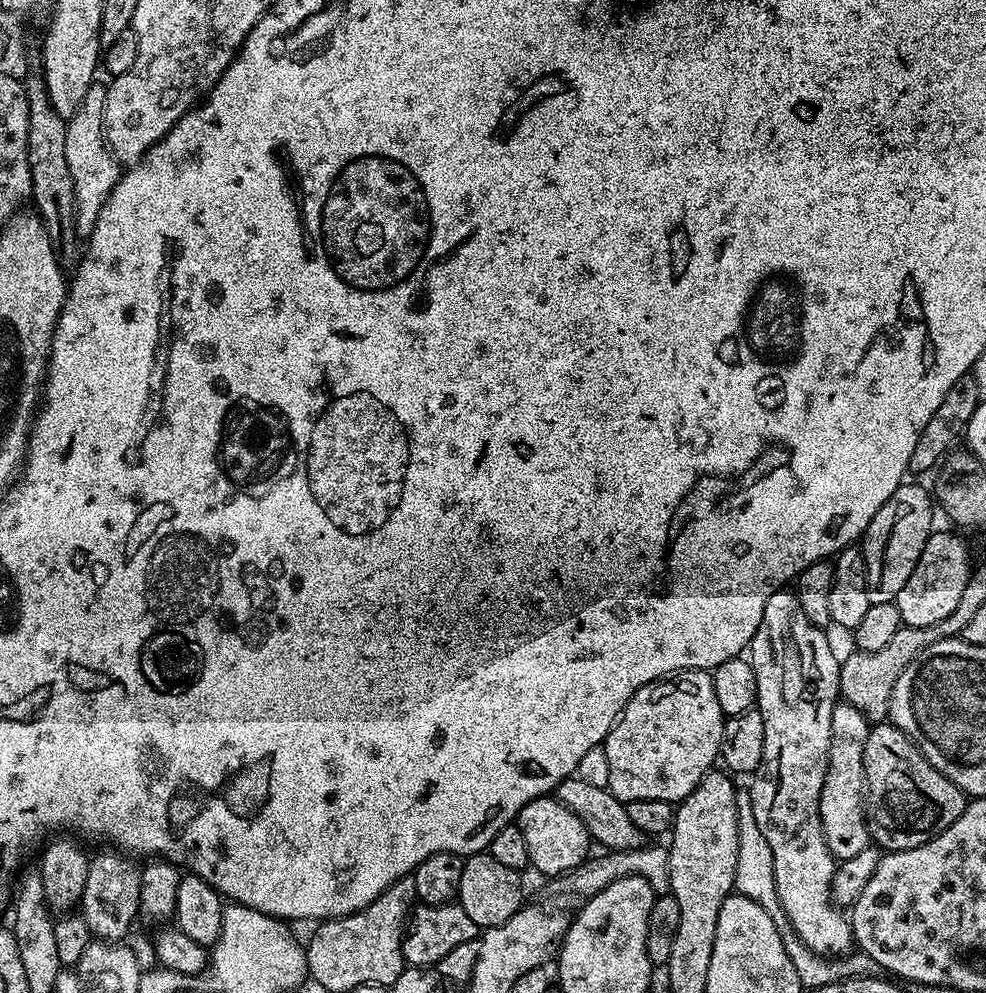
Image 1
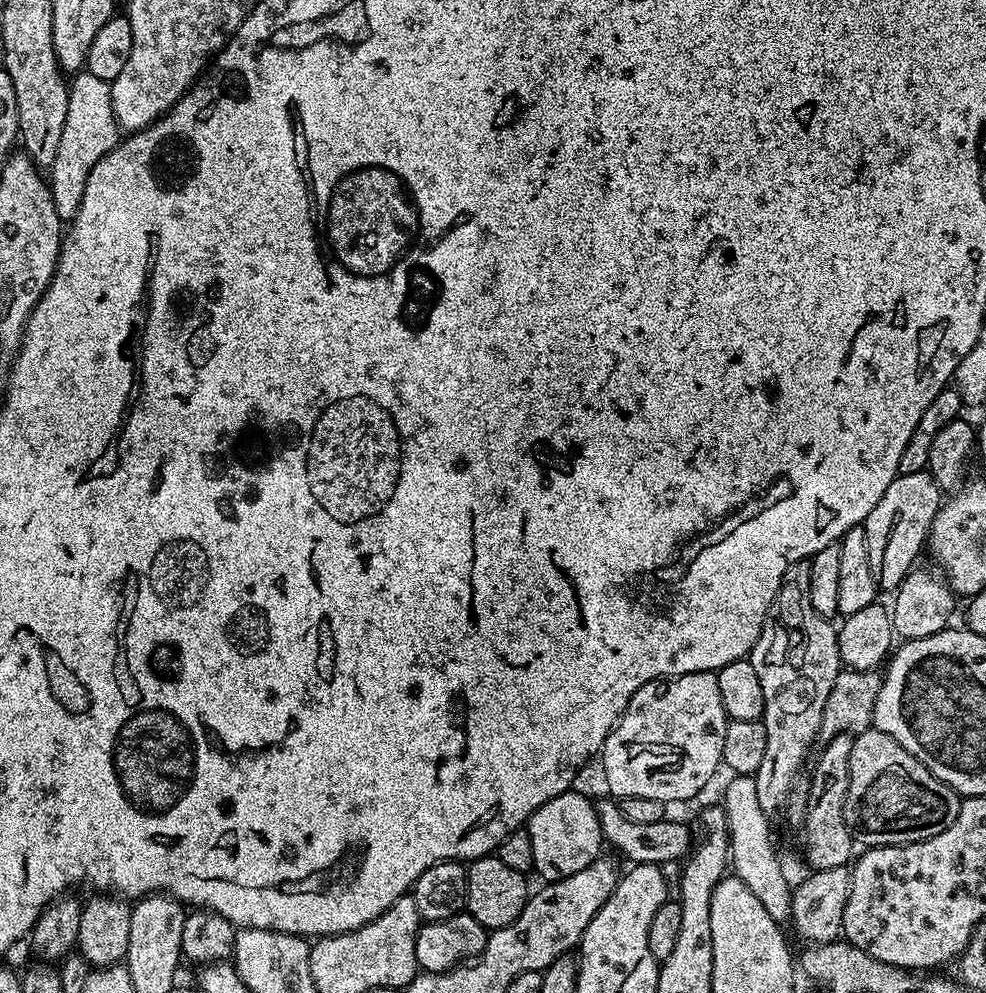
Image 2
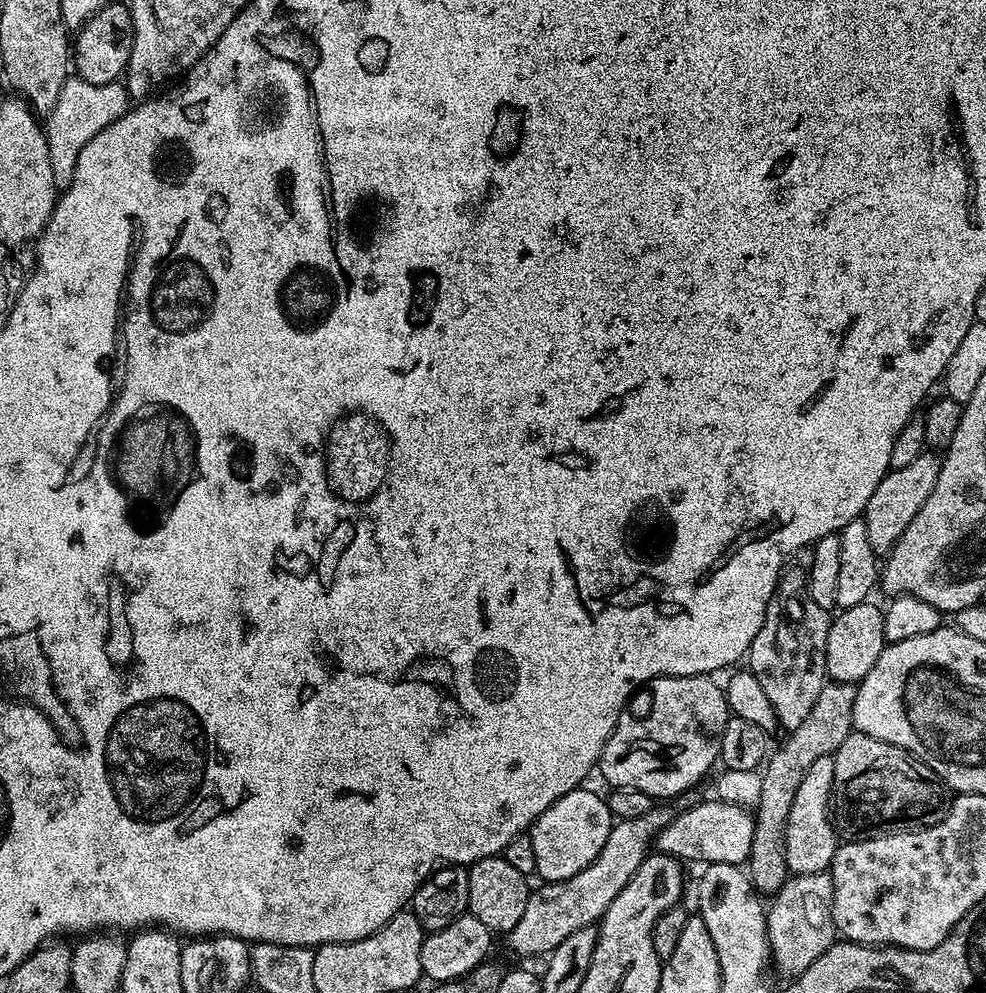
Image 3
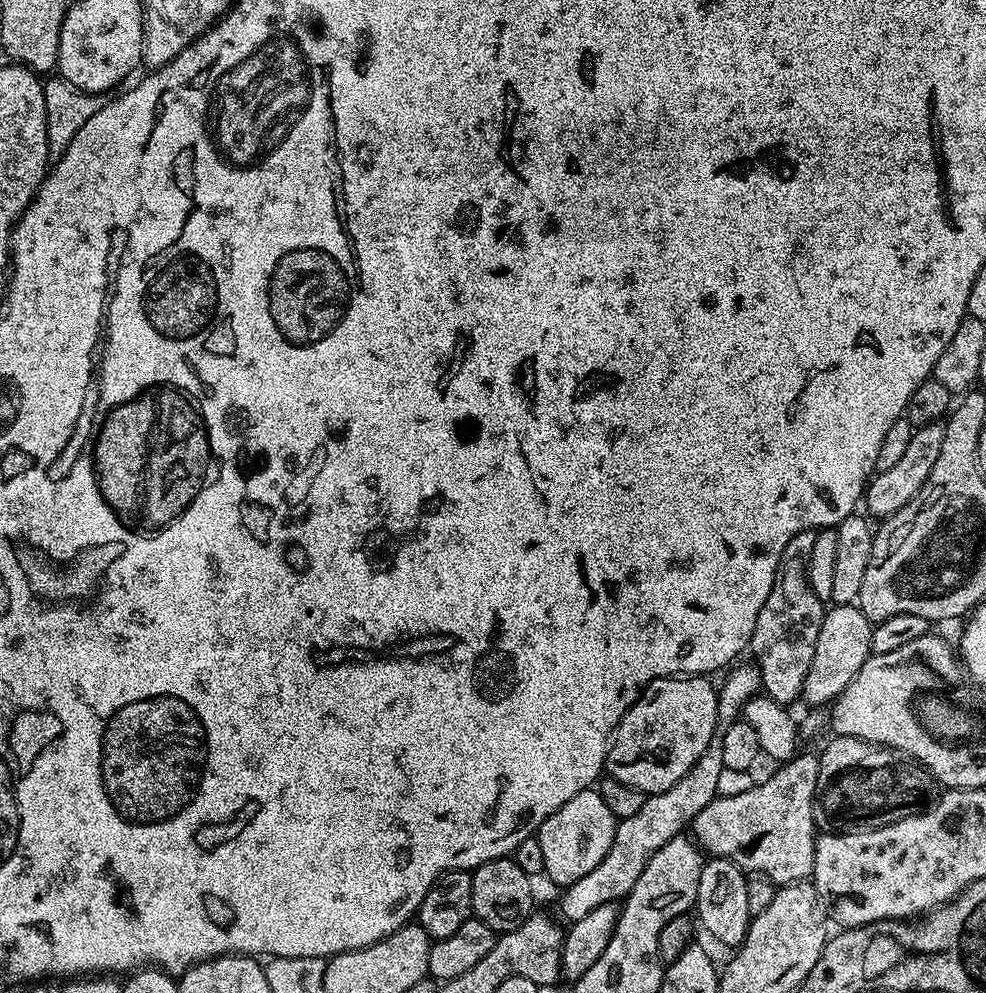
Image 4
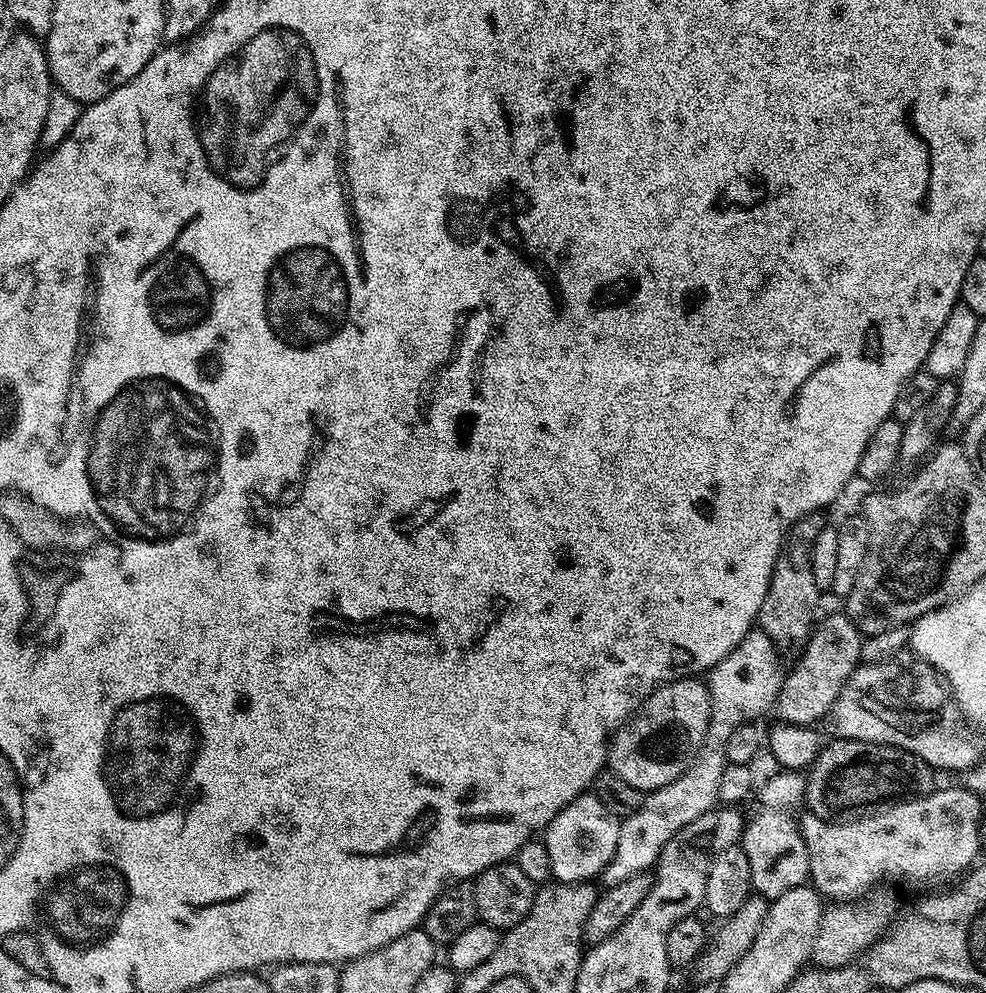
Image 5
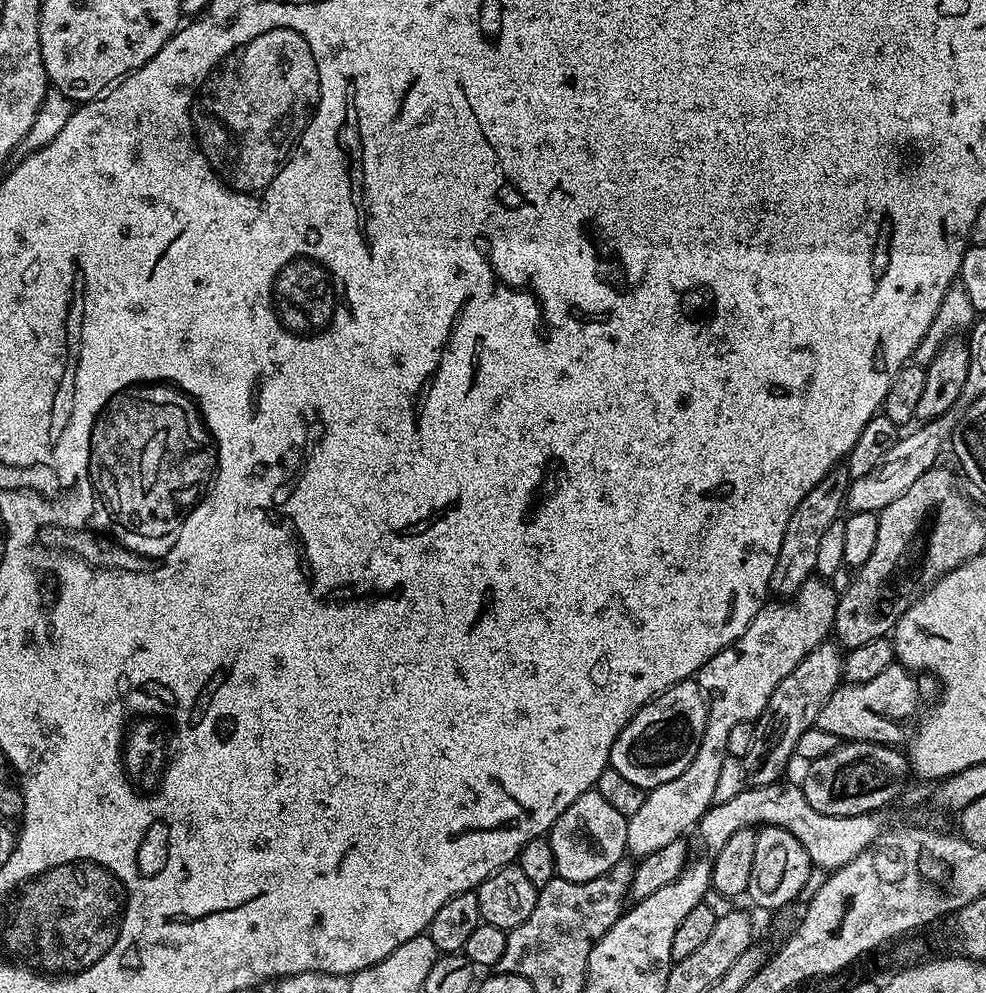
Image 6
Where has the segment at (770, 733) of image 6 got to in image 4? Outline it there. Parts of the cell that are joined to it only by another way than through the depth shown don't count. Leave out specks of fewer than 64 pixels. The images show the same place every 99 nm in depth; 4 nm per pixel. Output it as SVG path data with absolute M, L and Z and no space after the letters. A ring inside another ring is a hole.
M838 604L829 607L824 613L824 621L822 622L822 630L818 630L818 646L814 648L814 662L810 664L810 674L806 676L804 683L804 690L802 693L803 703L808 703L808 706L828 706L835 701L837 696L842 694L842 690L846 690L846 686L850 686L850 682L854 678L854 674L858 674L858 670L862 670L862 666L868 661L869 656L872 655L872 629L874 625L872 621L868 620L866 614L856 604Z

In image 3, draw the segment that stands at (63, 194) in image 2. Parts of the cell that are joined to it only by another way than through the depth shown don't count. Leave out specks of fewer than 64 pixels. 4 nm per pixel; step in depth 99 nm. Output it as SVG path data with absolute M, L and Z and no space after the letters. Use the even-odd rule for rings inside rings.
M69 75L62 86L62 94L58 94L58 102L54 102L54 110L47 113L44 128L44 137L50 150L50 170L54 170L57 189L63 190L72 183L74 166L78 166L78 154L82 154L82 146L86 146L94 134L110 126L110 122L122 118L129 107L130 97L123 83L95 84L86 82L78 75Z

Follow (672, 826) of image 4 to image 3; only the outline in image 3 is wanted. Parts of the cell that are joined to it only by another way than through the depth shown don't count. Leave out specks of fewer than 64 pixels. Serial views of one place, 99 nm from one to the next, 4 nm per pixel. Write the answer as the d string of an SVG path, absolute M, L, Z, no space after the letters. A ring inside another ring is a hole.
M653 806L638 818L616 820L610 830L610 838L606 838L606 846L574 878L553 880L541 883L540 889L533 891L526 902L526 911L518 921L518 926L506 934L508 948L520 956L540 956L552 952L574 930L591 928L603 917L605 910L622 894L622 886L634 878L638 866L654 848L657 834L672 821L673 809Z

